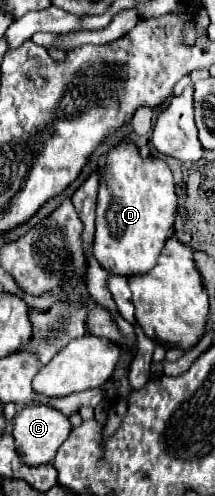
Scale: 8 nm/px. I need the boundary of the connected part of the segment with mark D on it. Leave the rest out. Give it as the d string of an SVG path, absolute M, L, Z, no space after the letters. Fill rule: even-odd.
M123 139L119 145L111 147L107 153L105 171L99 181L97 195L97 231L95 231L95 257L109 273L121 273L125 277L147 273L157 263L157 255L163 249L165 239L171 233L173 221L177 213L177 197L175 197L175 181L169 165L159 157L141 157L139 147L129 139Z

